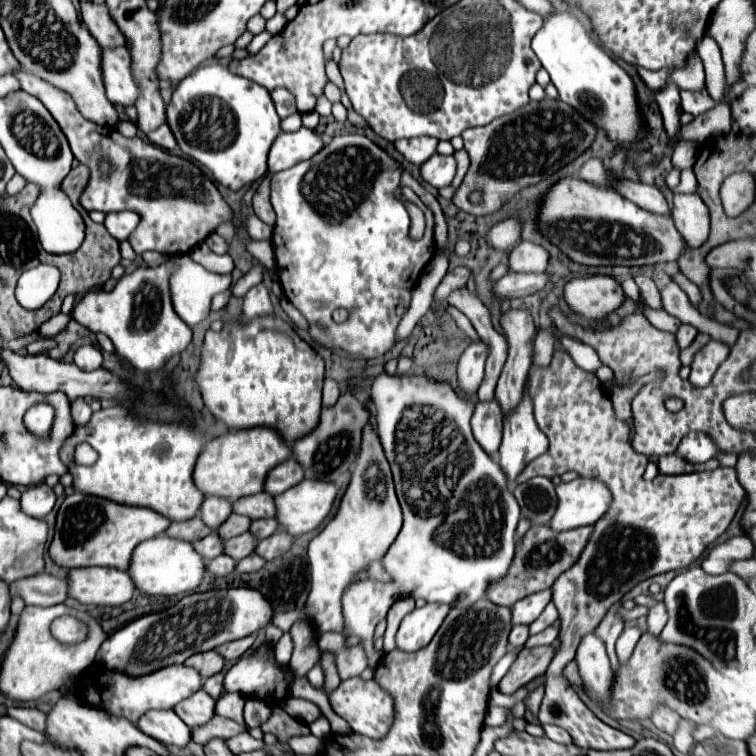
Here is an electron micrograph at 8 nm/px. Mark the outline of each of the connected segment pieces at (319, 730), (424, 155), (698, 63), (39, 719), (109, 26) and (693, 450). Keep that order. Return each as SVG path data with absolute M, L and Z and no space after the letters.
M321 716L313 723L309 725L311 733L319 738L323 738L325 735L330 733L330 724L329 721L324 717Z
M414 137L414 139L400 139L394 147L414 165L422 165L430 155L436 153L436 137Z
M692 55L692 59L688 59L684 67L680 67L680 69L676 69L672 73L672 81L680 89L700 91L704 87L704 65L702 65L702 59L698 55Z
M8 707L6 709L6 715L10 715L12 719L32 727L32 729L38 729L38 731L44 731L44 723L46 723L46 715L38 709L30 709L30 707Z
M80 1L80 9L82 9L84 25L92 33L92 37L96 37L100 47L118 47L126 43L124 35L112 21L108 7L104 3L98 5L94 1Z
M688 433L682 437L676 455L688 463L704 463L716 455L716 445L704 433Z

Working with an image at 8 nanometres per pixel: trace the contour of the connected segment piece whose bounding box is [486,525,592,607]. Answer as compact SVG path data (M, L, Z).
M532 525L518 541L514 559L508 567L508 573L502 579L498 579L496 583L490 583L490 587L486 591L486 599L490 599L496 605L510 607L512 603L524 599L526 595L552 587L552 581L560 573L564 573L568 567L572 567L572 563L576 563L590 533L592 533L592 527L580 527L580 529L556 533L546 525Z

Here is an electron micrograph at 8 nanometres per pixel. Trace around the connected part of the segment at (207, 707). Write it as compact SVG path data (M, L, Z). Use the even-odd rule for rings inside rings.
M196 691L192 693L190 697L186 697L184 701L180 701L176 707L174 707L174 713L190 727L200 727L204 723L208 723L208 719L214 717L214 705L216 701L204 691Z

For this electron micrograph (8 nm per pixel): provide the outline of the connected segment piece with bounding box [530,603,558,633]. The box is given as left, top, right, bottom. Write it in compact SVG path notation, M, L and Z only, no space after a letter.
M548 603L548 607L544 609L544 613L530 625L530 633L540 633L546 627L550 627L554 621L558 621L558 611L556 611L554 603Z

